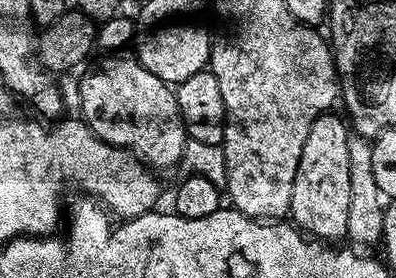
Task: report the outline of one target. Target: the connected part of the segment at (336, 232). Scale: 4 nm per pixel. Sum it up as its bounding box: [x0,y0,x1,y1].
[289,113,352,241]

